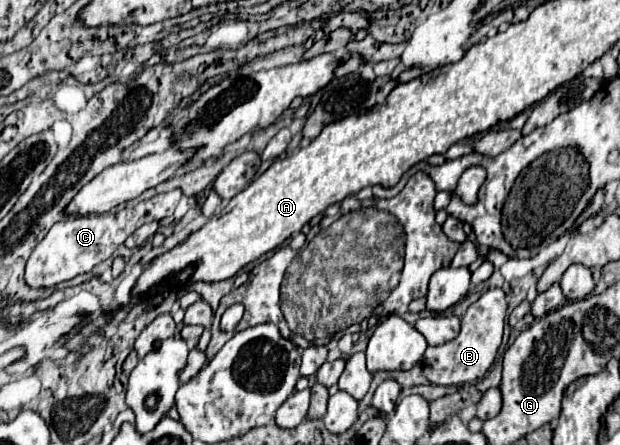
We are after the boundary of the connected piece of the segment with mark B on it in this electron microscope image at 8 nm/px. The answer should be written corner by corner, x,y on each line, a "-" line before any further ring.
489,289
487,293
483,293
475,303
469,305
467,313
461,317
461,331
455,339
443,345
427,347
421,361
425,377
435,385
461,385
483,377
491,367
497,349
501,345
505,313
507,313
507,301
503,289

